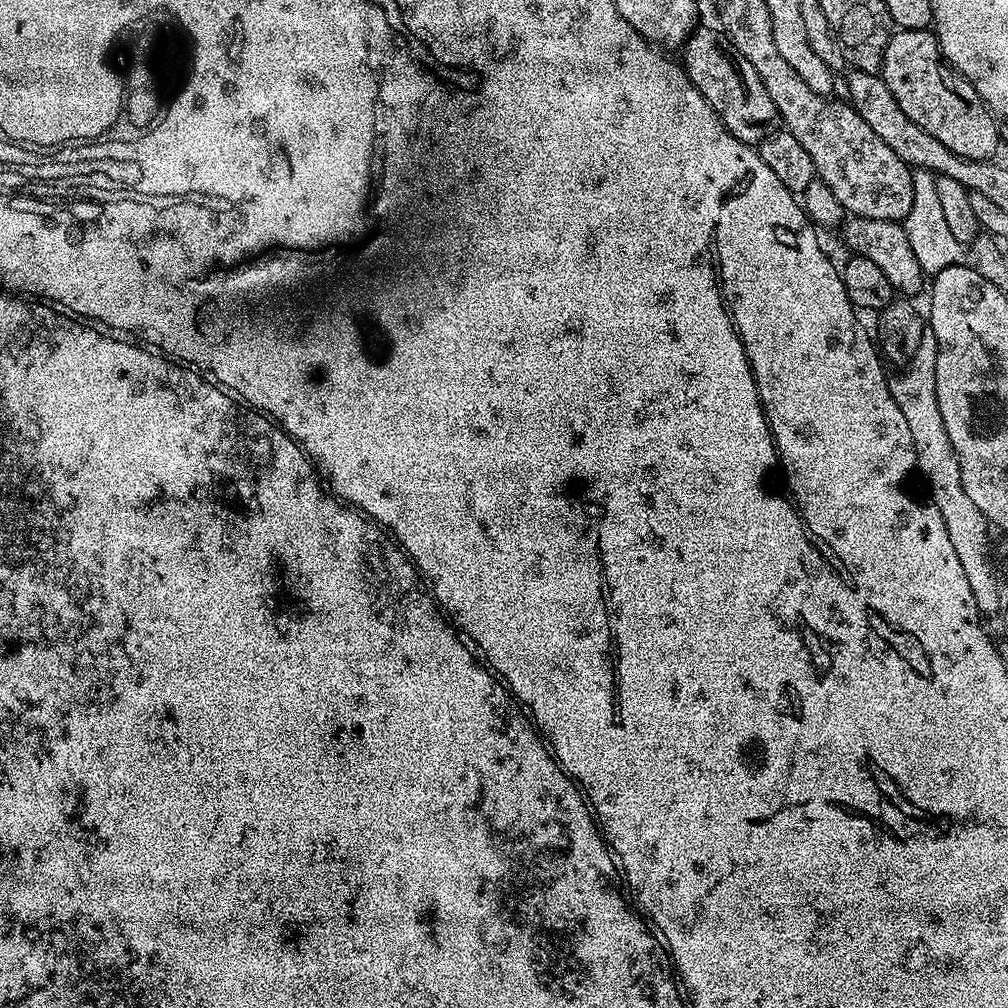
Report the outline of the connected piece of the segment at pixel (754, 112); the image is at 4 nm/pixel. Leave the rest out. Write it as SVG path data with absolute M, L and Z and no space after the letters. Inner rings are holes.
M697 27L688 33L688 39L682 45L682 67L685 74L694 82L694 86L710 102L710 106L718 114L718 118L744 144L758 146L767 136L781 127L782 121L770 94L766 94L766 86L762 86L762 78L758 78L758 70L750 66L742 54L738 54L738 46L734 46L731 38L719 27Z

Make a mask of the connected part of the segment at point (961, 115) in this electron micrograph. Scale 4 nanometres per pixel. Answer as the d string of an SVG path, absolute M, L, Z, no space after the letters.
M901 28L893 31L886 46L882 77L898 106L910 122L916 123L938 142L949 147L962 159L991 161L996 147L1002 143L996 117L992 115L982 98L960 75L940 51L940 42L931 31L919 28Z

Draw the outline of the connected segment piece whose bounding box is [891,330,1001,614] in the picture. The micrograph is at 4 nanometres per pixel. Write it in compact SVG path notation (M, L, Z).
M925 330L922 334L922 346L918 346L918 352L909 360L904 372L897 380L891 381L894 402L898 402L898 410L906 417L906 426L910 426L910 438L914 442L914 454L916 455L916 472L924 475L928 483L927 495L934 506L938 506L938 514L942 514L942 522L946 522L946 534L950 534L950 542L958 554L958 562L966 578L970 582L970 590L974 594L974 602L982 614L988 612L999 613L1000 608L1000 580L994 560L988 557L988 531L990 525L988 519L974 506L970 498L966 498L966 490L960 484L960 460L956 456L954 446L950 446L950 434L946 434L946 422L942 422L942 410L938 410L938 386L936 385L936 363L938 362L938 346L931 330Z

